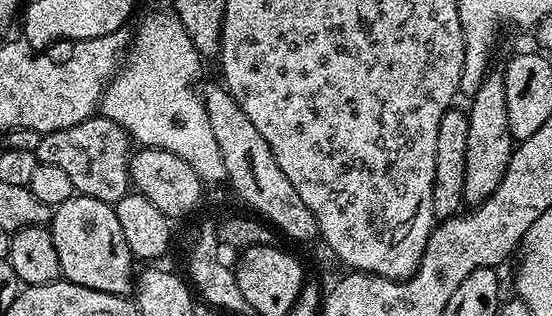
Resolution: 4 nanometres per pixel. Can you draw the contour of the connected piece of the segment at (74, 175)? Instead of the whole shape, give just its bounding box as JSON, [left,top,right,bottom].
[35,114,133,204]

